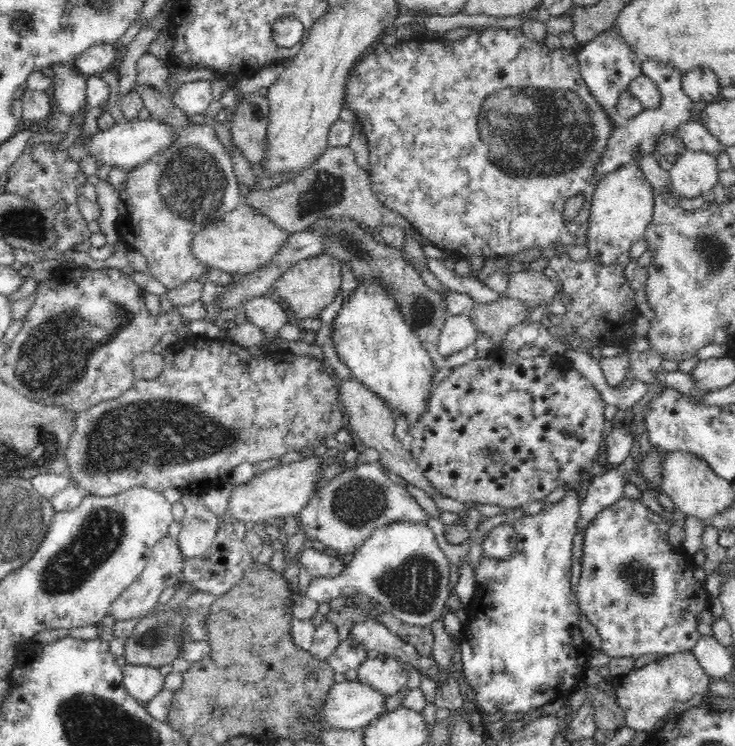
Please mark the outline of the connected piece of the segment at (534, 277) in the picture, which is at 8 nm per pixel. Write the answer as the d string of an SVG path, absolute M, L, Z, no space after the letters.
M522 270L512 273L507 284L506 296L518 300L524 307L534 309L542 304L550 304L561 289L542 272Z

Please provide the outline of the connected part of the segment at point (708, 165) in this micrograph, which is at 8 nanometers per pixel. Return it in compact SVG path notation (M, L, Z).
M686 150L676 159L669 170L672 179L672 192L680 198L698 198L698 196L711 196L712 188L718 184L717 158L706 152Z

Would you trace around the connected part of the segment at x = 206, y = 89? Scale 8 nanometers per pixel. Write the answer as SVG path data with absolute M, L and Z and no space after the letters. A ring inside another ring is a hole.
M206 80L188 82L173 94L172 100L189 117L194 114L206 113L213 102L212 84L212 81Z

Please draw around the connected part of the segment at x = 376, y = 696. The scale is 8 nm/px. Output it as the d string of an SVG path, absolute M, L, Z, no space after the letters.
M358 680L334 683L321 706L321 720L332 729L366 727L384 712L386 698Z

